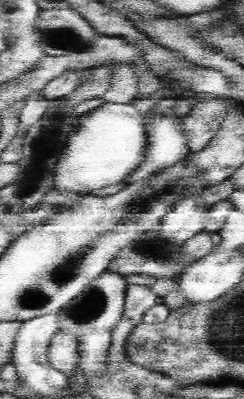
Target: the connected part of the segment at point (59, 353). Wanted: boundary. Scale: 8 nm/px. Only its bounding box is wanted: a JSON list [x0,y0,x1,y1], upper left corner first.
[47,331,80,377]

